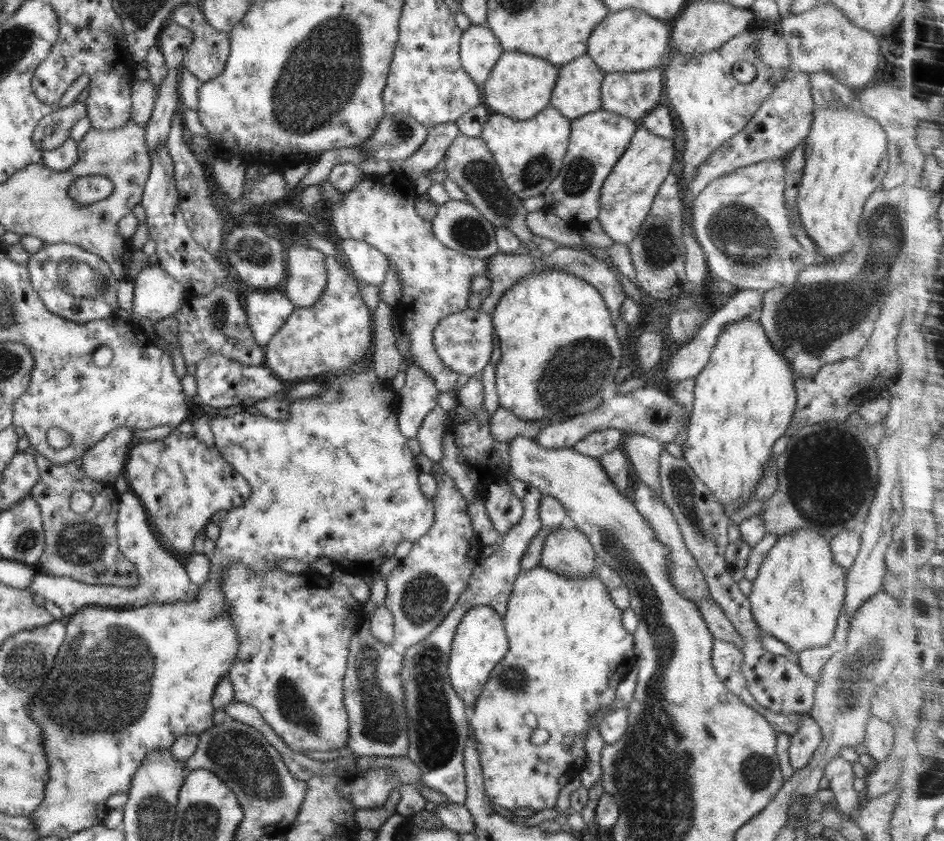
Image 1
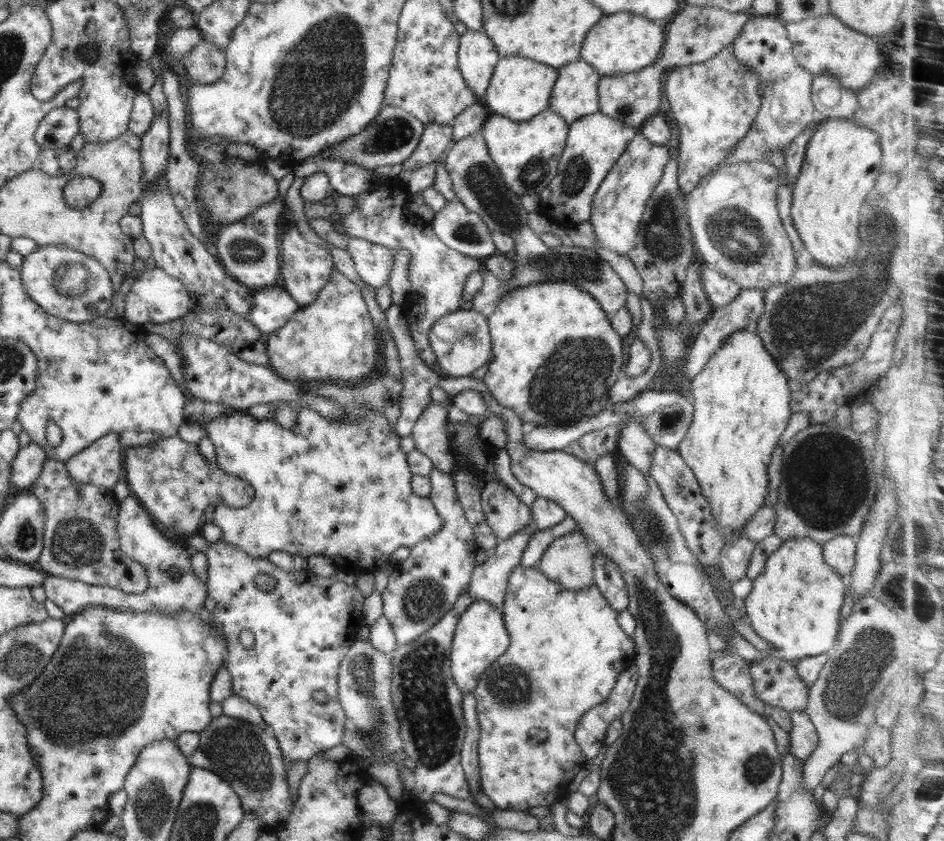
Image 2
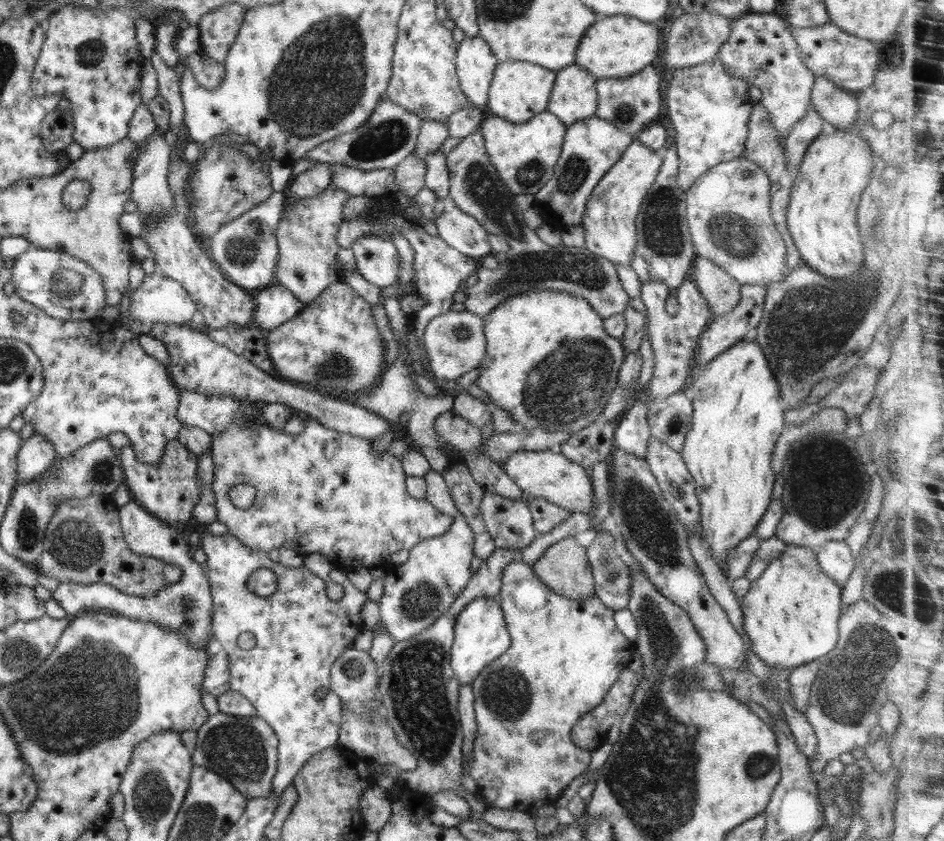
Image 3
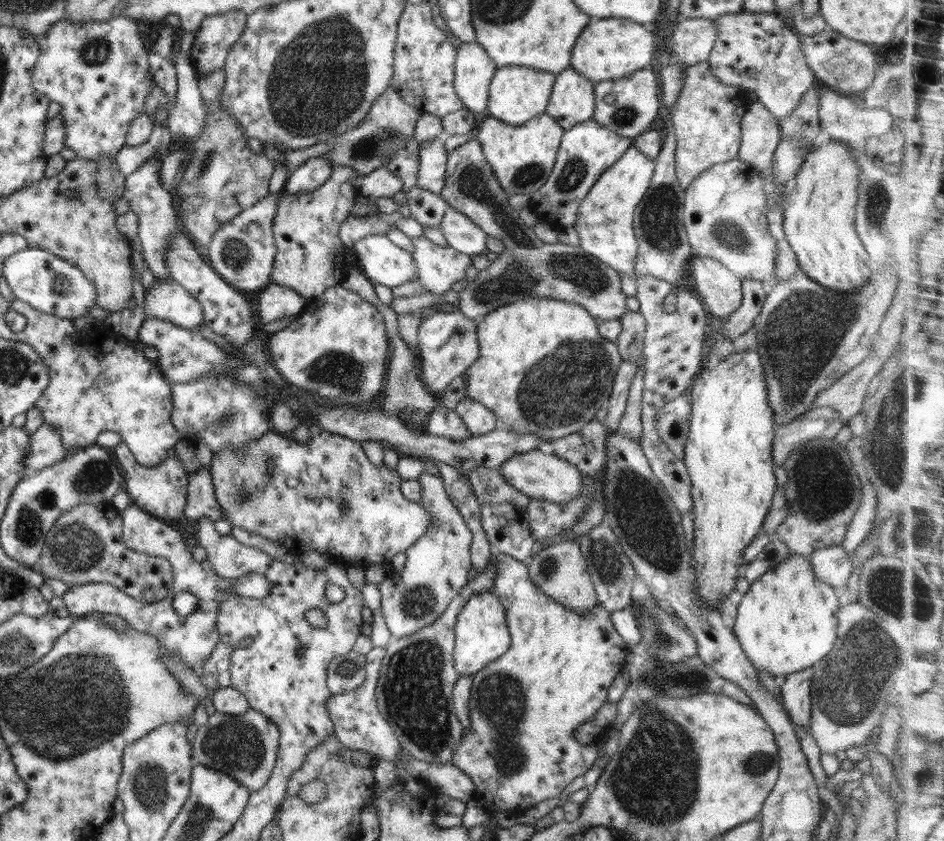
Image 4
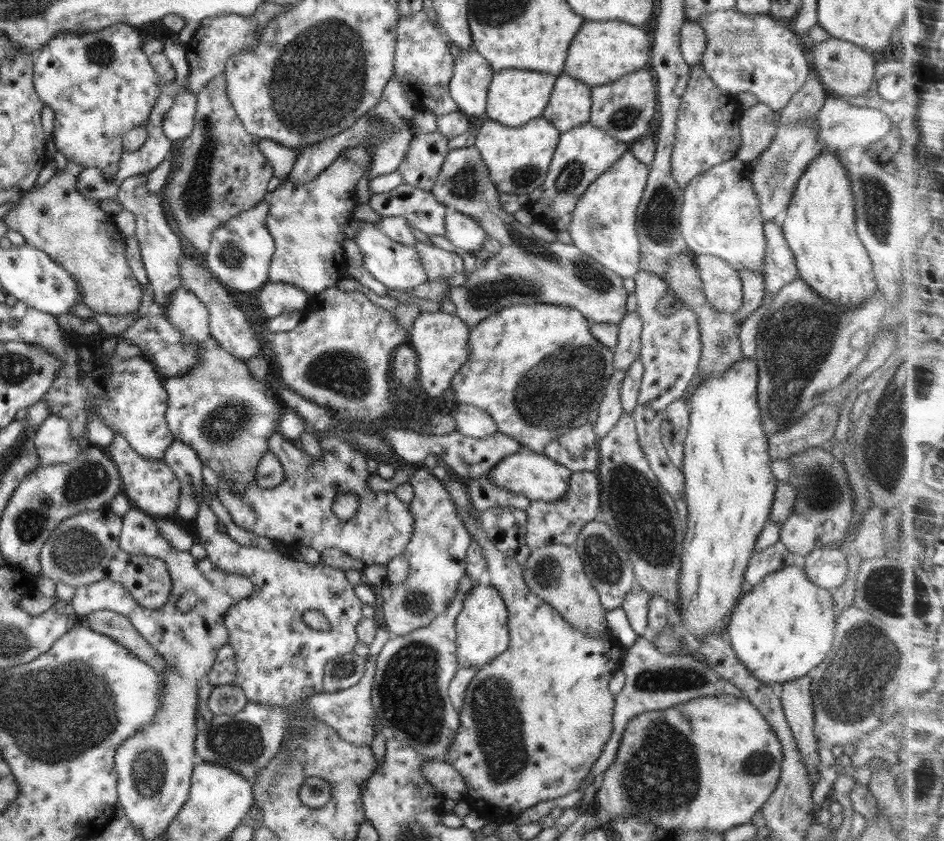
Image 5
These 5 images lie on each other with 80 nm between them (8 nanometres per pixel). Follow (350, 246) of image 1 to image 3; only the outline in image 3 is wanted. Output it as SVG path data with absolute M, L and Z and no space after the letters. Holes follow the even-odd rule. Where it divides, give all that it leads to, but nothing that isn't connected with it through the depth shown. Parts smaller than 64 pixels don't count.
M362 237L352 243L357 272L369 283L384 289L398 283L400 255L394 243L380 237Z

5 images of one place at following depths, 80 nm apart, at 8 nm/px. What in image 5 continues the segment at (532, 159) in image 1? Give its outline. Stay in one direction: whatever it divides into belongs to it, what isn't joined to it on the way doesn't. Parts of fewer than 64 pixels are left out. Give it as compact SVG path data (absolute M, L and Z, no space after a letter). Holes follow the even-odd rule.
M540 116L518 127L504 126L493 120L486 120L476 135L476 148L480 151L487 166L490 180L497 186L498 192L509 199L513 194L530 194L545 182L549 164L556 150L561 132L549 120Z

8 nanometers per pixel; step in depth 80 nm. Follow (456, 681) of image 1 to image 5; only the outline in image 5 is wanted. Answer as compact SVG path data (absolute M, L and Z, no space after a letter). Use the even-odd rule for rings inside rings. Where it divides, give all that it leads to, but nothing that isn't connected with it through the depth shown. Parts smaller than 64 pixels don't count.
M486 579L474 583L466 594L463 609L458 613L454 622L459 667L480 669L508 648L508 615L505 602L498 590L488 584Z

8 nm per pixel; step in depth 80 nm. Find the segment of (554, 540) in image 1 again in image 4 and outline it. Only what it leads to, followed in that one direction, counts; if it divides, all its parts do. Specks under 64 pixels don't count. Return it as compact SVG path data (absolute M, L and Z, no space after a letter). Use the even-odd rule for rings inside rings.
M570 539L560 540L546 546L531 556L527 562L529 579L550 598L574 612L589 612L599 604L595 586L588 572L586 559L579 544Z

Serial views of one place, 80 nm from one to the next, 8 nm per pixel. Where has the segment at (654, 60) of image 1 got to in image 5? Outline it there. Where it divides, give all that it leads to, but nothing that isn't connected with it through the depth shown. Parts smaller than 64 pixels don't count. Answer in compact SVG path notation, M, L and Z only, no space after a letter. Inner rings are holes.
M615 20L584 21L571 42L562 71L588 86L602 86L649 67L652 46L641 26Z

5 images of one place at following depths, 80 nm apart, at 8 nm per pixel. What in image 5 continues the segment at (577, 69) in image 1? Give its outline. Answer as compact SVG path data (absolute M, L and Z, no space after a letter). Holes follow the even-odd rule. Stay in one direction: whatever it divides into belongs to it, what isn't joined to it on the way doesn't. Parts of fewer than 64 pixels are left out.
M562 71L541 116L563 133L589 122L591 108L591 86Z

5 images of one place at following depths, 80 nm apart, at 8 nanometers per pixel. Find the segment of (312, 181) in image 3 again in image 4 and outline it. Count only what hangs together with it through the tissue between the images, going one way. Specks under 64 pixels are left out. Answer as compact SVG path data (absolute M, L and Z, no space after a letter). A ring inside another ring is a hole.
M320 155L309 158L300 166L289 172L283 188L290 194L309 193L322 186L330 176L332 162Z

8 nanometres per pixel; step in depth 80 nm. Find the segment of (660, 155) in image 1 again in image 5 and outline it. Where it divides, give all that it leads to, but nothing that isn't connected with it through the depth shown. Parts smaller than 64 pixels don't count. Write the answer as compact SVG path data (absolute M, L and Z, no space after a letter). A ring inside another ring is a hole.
M629 150L606 169L578 199L567 230L572 244L622 279L634 279L640 261L635 214L649 175L649 165L640 162Z

